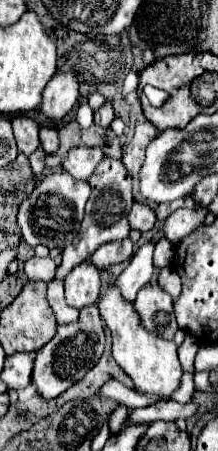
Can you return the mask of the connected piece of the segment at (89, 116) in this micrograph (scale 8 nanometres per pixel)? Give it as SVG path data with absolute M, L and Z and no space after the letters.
M81 105L77 111L77 123L81 129L89 129L93 125L93 111L89 109L89 105Z

